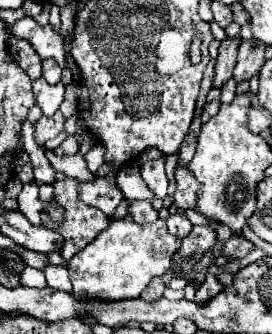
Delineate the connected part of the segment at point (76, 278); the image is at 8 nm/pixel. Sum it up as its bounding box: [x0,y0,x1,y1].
[68,216,178,300]

